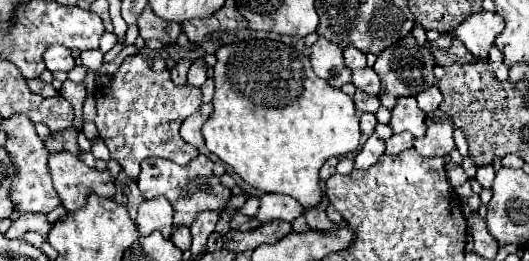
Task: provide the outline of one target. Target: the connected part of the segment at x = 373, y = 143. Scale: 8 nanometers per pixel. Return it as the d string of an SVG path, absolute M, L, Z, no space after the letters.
M374 134L366 140L366 144L362 146L362 150L356 154L354 162L356 162L356 168L368 168L372 164L376 164L376 160L384 154L384 140L376 138Z

